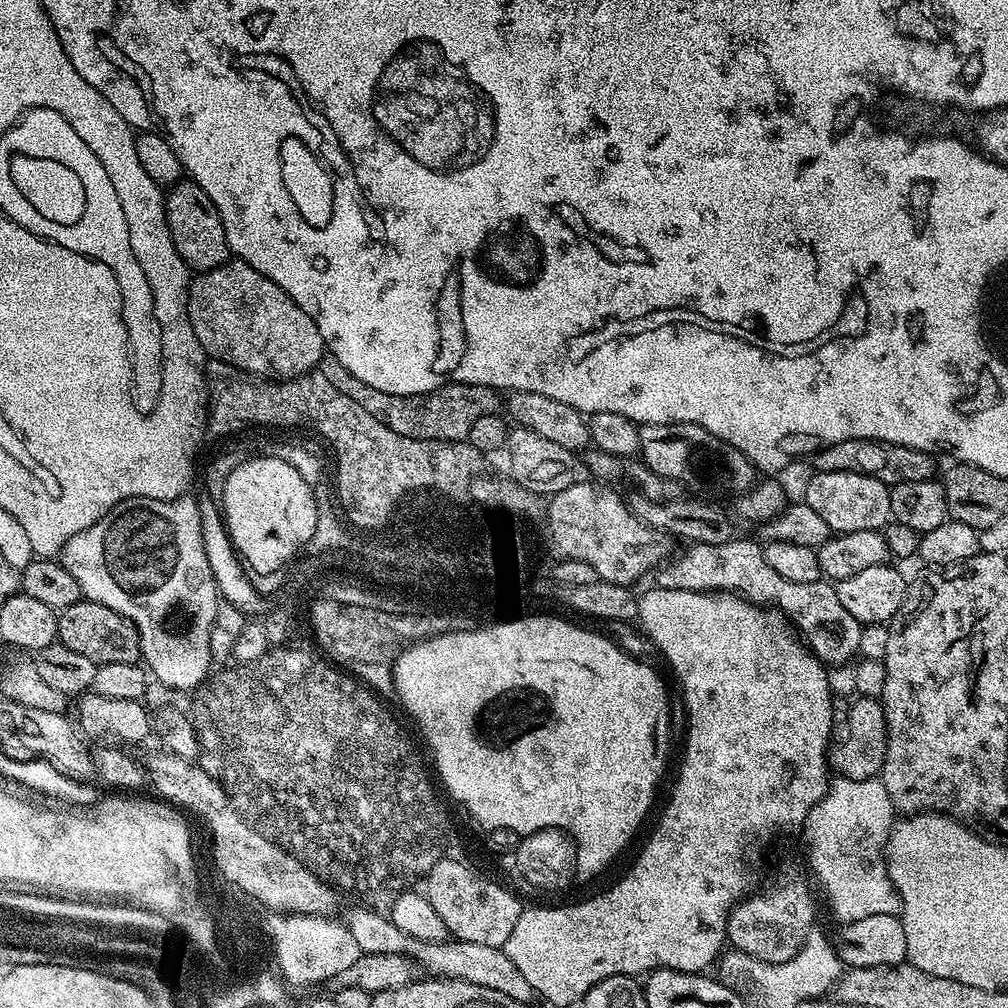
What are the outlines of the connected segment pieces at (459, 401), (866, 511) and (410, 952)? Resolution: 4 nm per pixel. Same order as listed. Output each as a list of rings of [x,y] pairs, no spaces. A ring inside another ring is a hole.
[[[335,358],[321,360],[318,365],[318,372],[336,390],[342,390],[350,396],[355,396],[362,405],[362,410],[366,410],[398,434],[414,440],[467,441],[470,426],[474,426],[474,422],[478,422],[483,416],[497,415],[499,408],[496,407],[499,404],[501,407],[502,404],[501,397],[499,400],[492,393],[495,391],[483,384],[448,382],[437,387],[435,392],[420,396],[399,396],[382,390],[374,390],[371,384],[354,378],[354,374],[346,371]]]
[[[816,472],[808,480],[808,485],[804,488],[803,503],[810,506],[810,510],[816,511],[819,516],[826,522],[826,526],[830,526],[833,533],[839,534],[842,532],[853,532],[854,530],[880,530],[885,526],[884,523],[889,523],[892,511],[890,510],[890,488],[889,485],[883,484],[878,478],[867,476],[866,474],[854,474],[853,472]]]
[[[380,925],[373,928],[360,928],[354,932],[359,942],[359,948],[366,954],[392,953],[395,956],[405,956],[417,965],[422,964],[430,973],[439,979],[468,981],[474,985],[486,985],[488,989],[498,990],[507,997],[514,998],[521,1004],[534,996],[532,986],[522,972],[514,966],[514,962],[505,955],[503,949],[490,946],[462,943],[456,940],[422,940],[406,935],[395,926]]]

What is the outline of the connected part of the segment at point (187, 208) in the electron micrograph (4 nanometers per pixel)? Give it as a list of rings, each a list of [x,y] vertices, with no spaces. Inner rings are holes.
[[[181,182],[173,184],[167,189],[164,197],[164,221],[168,224],[170,238],[178,250],[178,254],[193,273],[209,272],[211,268],[217,268],[220,264],[224,264],[229,260],[230,249],[226,238],[226,230],[222,226],[222,218],[214,206],[214,202],[210,202],[207,194],[196,184]]]

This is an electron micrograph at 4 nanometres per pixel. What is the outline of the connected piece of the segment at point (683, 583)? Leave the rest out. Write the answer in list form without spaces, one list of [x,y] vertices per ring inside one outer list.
[[[733,538],[722,546],[692,544],[689,549],[680,557],[669,559],[655,573],[655,583],[659,587],[681,588],[686,592],[731,592],[744,595],[756,604],[777,604],[786,615],[796,619],[799,635],[812,655],[828,666],[844,664],[859,653],[862,625],[842,602],[838,602],[838,594],[831,583],[803,584],[783,580],[766,566],[763,547],[752,540]]]

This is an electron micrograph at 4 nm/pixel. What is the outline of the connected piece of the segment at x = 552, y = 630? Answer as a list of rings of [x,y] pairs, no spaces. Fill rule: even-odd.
[[[524,616],[521,620],[504,620],[501,624],[488,624],[485,628],[474,628],[467,626],[460,631],[444,631],[440,635],[433,635],[423,639],[417,639],[409,643],[407,647],[396,657],[392,665],[392,683],[394,685],[394,695],[400,699],[400,704],[412,715],[414,723],[420,727],[420,732],[424,735],[426,743],[432,747],[432,752],[436,755],[436,772],[440,775],[442,783],[448,787],[449,797],[452,800],[464,800],[468,808],[472,808],[480,821],[487,825],[508,825],[515,834],[529,834],[540,829],[560,829],[567,834],[576,847],[576,871],[577,877],[588,880],[591,876],[596,876],[628,843],[632,840],[632,835],[640,828],[640,823],[648,816],[648,811],[652,808],[652,799],[656,796],[656,783],[660,780],[660,775],[664,772],[664,763],[668,760],[668,692],[664,689],[664,684],[660,681],[660,676],[652,668],[647,668],[640,660],[635,660],[632,656],[627,656],[618,645],[612,640],[607,640],[604,636],[599,636],[596,632],[591,632],[588,628],[579,628],[576,624],[571,624],[568,620],[559,620],[556,616]]]

